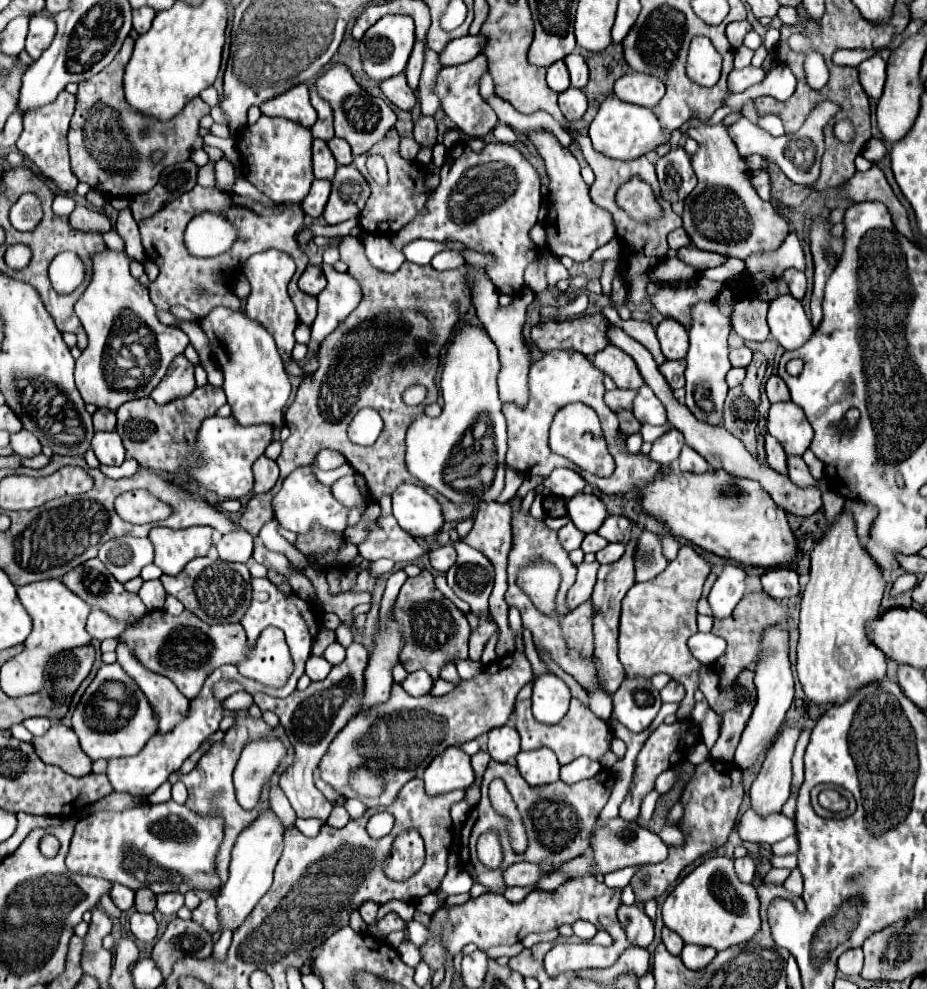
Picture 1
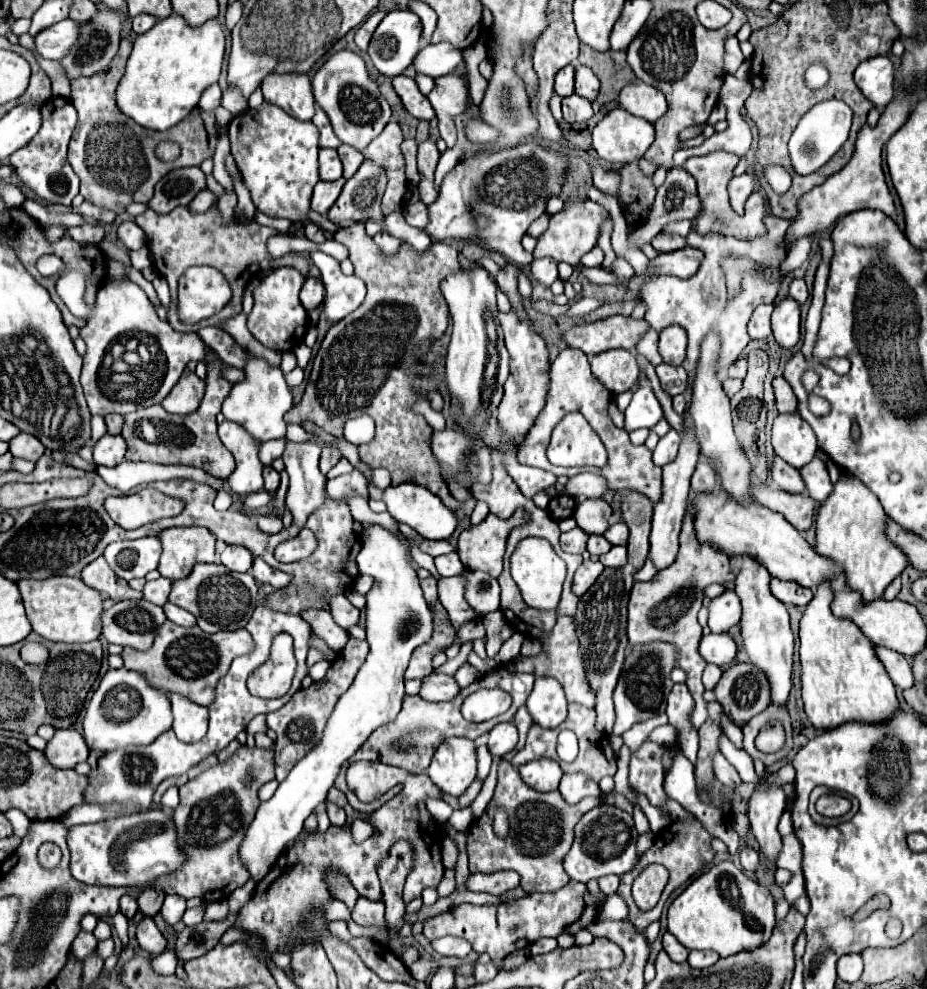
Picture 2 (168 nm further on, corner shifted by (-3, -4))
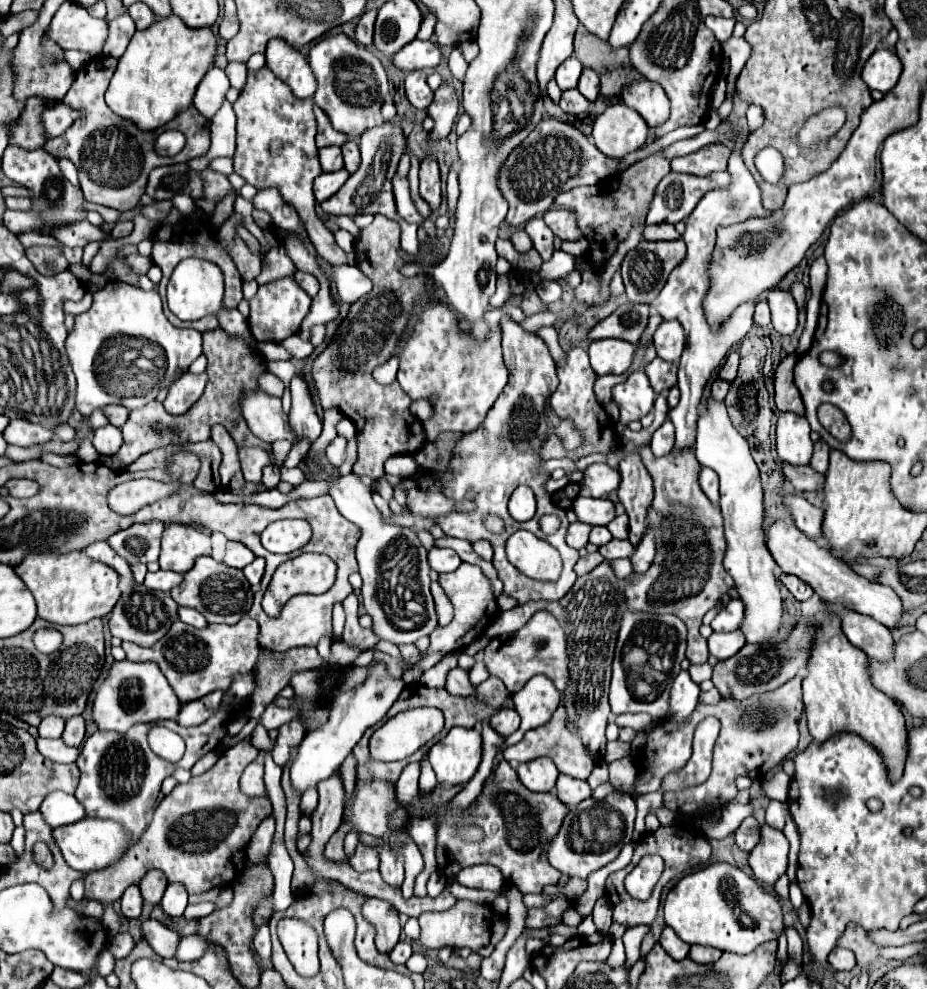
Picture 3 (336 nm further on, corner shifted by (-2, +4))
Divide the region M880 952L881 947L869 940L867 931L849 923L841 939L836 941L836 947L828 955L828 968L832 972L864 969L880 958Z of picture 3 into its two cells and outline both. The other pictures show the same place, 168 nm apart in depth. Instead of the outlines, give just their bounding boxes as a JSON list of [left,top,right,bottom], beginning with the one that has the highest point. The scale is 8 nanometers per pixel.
[[836,923,881,969],[827,947,858,971]]

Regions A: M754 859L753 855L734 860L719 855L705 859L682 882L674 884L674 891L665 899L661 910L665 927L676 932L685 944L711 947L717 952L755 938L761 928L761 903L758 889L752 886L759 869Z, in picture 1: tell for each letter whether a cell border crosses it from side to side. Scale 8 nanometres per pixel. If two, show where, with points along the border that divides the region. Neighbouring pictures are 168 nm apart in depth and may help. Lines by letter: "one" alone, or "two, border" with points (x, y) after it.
A: two, border (733, 860), (735, 874), (745, 883), (751, 883)

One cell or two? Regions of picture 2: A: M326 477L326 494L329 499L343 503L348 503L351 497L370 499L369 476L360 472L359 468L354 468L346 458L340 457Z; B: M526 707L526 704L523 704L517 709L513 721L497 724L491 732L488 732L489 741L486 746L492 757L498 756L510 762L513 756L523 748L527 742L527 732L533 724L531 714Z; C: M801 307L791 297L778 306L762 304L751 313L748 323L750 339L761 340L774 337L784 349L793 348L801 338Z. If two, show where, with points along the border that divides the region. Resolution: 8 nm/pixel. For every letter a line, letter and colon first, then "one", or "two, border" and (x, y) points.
A: two, border (355, 468), (350, 472), (328, 479)
B: two, border (513, 721), (517, 731), (516, 745), (503, 758)
C: two, border (774, 306), (769, 316), (772, 336)

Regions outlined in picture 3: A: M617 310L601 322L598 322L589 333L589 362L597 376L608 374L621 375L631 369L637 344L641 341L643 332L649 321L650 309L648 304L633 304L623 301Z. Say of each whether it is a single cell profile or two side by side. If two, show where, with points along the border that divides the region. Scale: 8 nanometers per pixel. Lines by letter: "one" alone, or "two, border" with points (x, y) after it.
A: two, border (591, 341), (594, 339), (616, 337), (636, 345)

